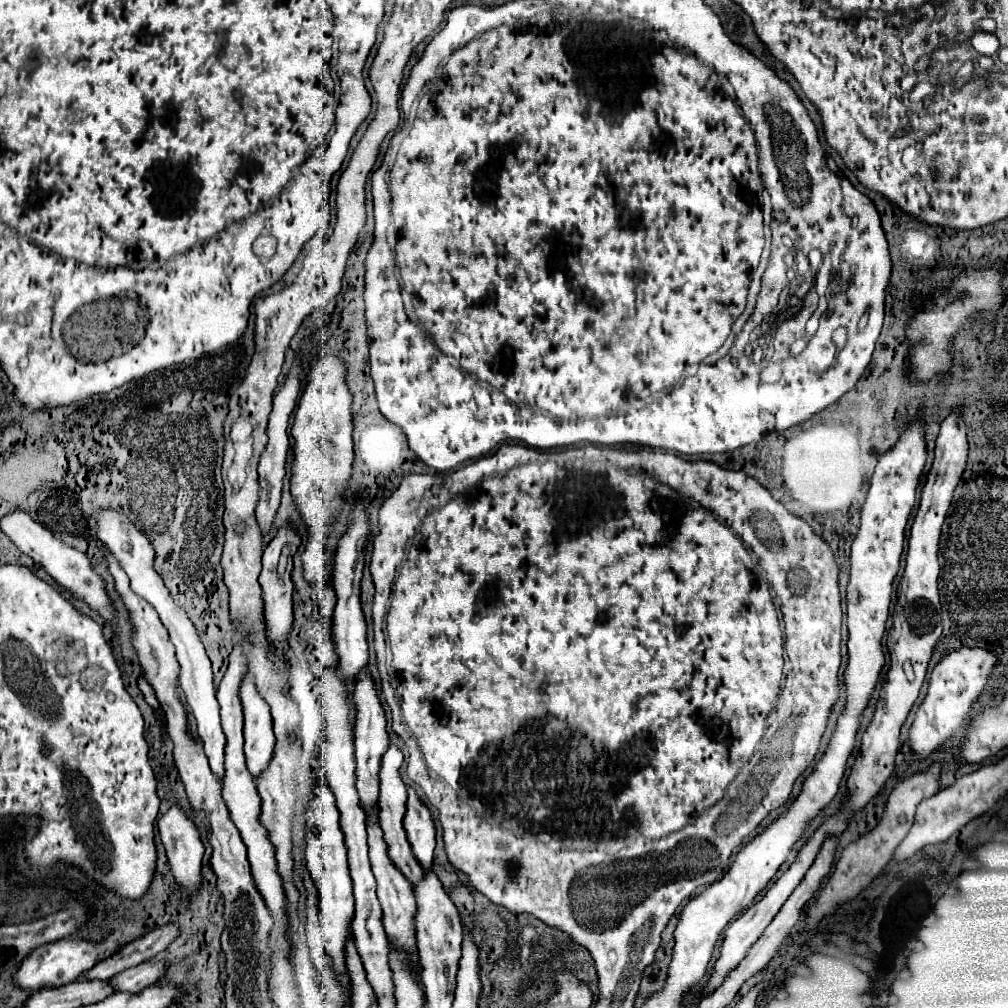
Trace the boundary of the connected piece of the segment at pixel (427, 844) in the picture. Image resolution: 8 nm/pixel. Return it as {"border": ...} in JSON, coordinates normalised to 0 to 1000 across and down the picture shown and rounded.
{"border":[[[404,784],[404,806],[400,812],[400,821],[404,825],[404,833],[408,837],[410,849],[420,861],[428,861],[430,843],[432,843],[432,817],[426,802],[414,792],[412,784]]]}

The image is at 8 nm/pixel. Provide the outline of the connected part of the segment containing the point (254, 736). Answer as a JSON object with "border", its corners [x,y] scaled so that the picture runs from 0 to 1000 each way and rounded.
{"border":[[[243,671],[239,679],[239,694],[243,702],[243,752],[251,772],[257,772],[273,746],[273,726],[267,698],[257,690],[253,679]]]}

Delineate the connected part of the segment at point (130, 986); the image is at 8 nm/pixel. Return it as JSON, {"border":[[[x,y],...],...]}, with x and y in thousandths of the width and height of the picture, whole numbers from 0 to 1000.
{"border":[[[150,952],[150,954],[142,954],[134,960],[122,962],[120,966],[110,970],[110,980],[114,984],[140,984],[142,980],[150,978],[156,974],[156,970],[160,968],[160,952]]]}

